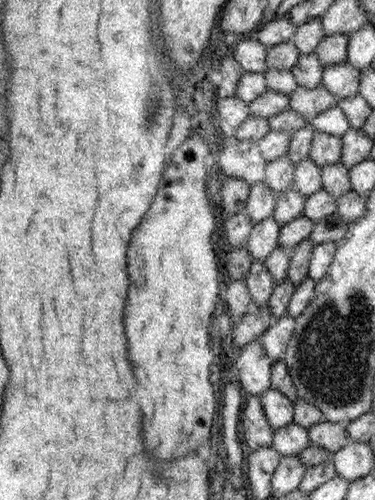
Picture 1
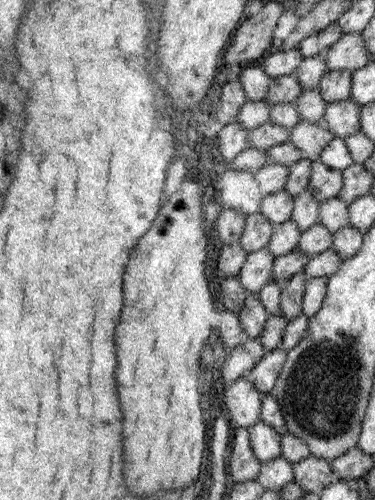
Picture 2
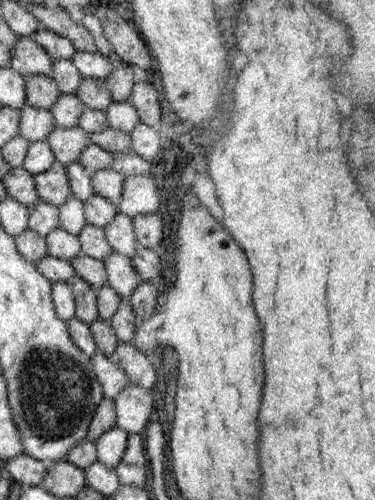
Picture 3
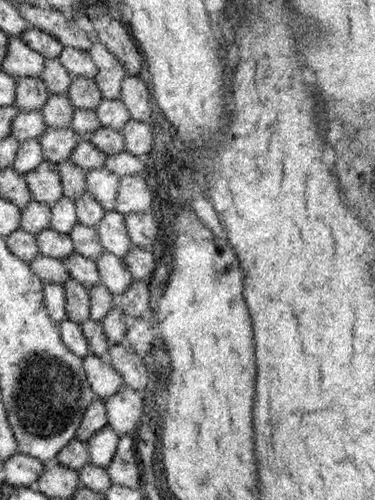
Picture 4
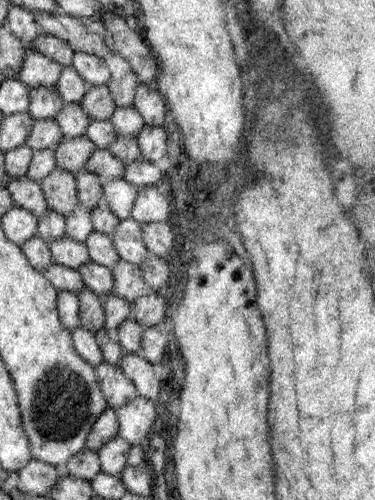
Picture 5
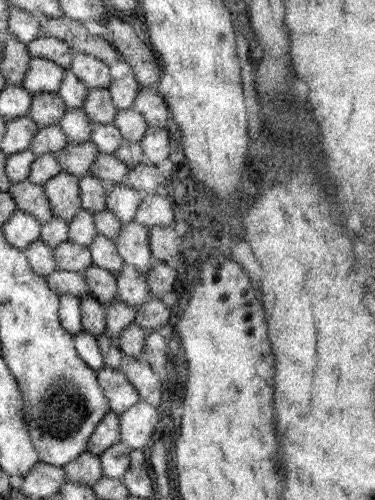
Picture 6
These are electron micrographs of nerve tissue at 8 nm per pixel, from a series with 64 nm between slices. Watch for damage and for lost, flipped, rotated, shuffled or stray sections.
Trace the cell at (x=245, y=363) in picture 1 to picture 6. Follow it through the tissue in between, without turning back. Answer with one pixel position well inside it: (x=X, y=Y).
(x=137, y=424)

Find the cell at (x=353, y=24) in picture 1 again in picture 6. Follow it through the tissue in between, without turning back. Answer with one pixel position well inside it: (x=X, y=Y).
(x=44, y=76)

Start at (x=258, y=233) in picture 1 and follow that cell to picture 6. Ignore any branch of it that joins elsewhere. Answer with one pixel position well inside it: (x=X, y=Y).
(x=132, y=287)

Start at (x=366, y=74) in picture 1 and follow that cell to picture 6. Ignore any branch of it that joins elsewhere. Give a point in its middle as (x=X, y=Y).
(x=20, y=132)

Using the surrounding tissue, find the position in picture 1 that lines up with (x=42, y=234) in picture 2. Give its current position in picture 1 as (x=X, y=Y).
(x=43, y=217)

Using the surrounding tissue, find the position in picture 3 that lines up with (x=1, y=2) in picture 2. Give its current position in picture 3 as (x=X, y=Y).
(x=373, y=2)

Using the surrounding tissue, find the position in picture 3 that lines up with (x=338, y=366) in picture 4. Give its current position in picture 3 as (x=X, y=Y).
(x=349, y=372)

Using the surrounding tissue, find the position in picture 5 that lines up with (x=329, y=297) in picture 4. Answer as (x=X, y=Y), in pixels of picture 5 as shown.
(x=340, y=303)

